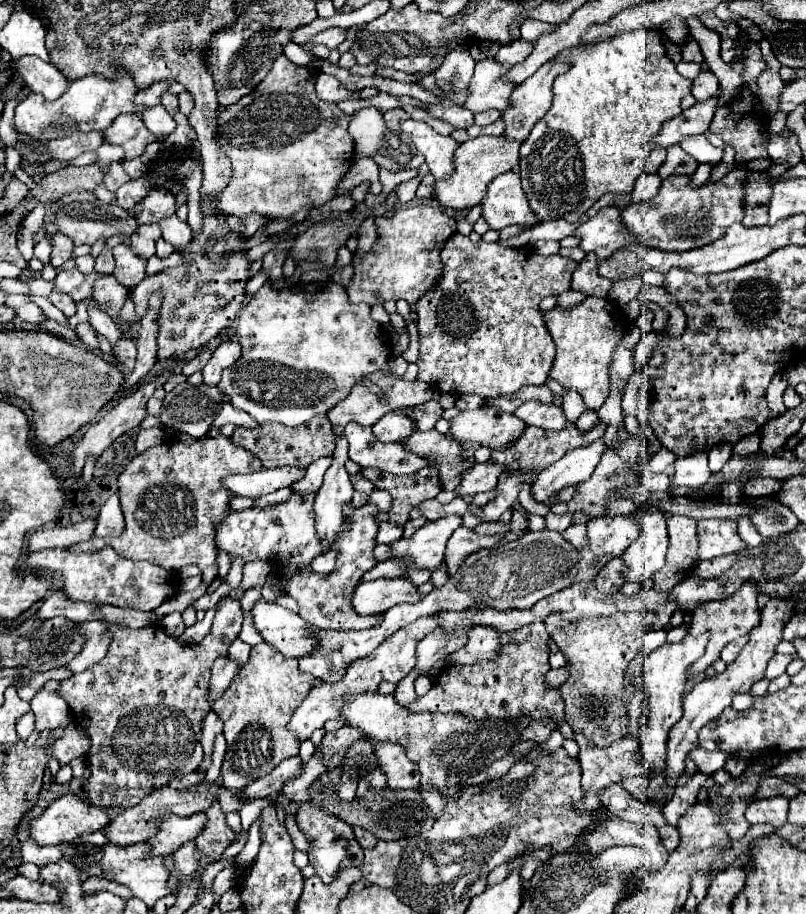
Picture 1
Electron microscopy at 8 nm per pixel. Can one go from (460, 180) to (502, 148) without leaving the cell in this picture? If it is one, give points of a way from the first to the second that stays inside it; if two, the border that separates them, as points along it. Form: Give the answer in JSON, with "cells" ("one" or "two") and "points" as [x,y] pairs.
{"cells":"one","points":[[481,167]]}

